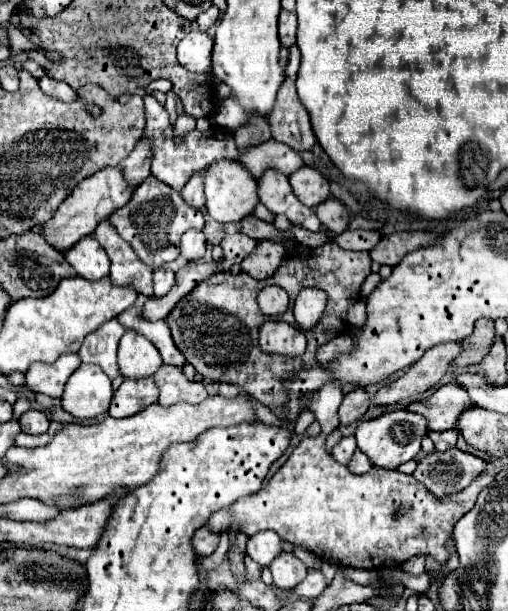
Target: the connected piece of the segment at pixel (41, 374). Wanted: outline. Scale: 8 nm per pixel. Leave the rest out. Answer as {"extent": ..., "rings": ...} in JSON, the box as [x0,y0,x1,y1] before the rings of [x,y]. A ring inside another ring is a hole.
{"extent":[25,353,81,397],"rings":[[[65,353],[55,363],[43,365],[33,363],[29,367],[29,375],[25,375],[25,385],[33,393],[45,393],[49,397],[61,397],[67,379],[73,375],[73,371],[81,365],[81,359],[77,353]]]}

